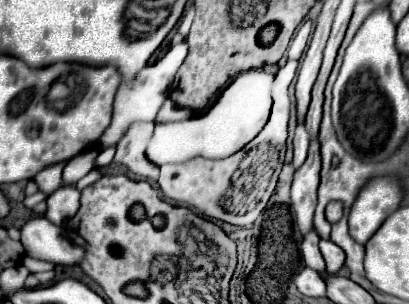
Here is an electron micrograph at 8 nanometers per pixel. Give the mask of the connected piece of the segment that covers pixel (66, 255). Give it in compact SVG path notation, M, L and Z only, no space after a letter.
M44 216L30 218L22 226L22 244L26 254L48 260L54 264L78 264L82 260L82 248L72 244L64 232L48 222Z

